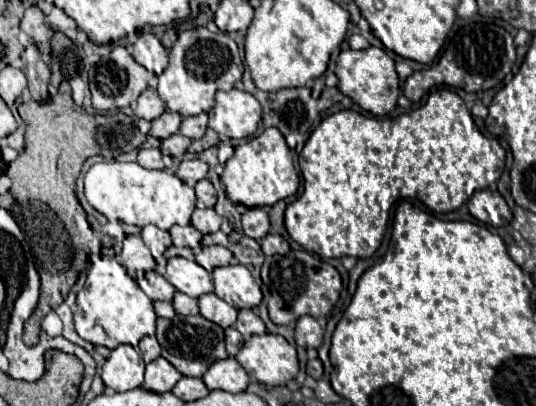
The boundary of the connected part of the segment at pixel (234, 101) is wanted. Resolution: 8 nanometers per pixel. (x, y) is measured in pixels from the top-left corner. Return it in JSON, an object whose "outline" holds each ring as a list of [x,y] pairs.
{"outline":[[[238,88],[228,92],[216,92],[216,106],[208,112],[208,126],[222,138],[248,138],[256,132],[262,108],[258,100]]]}

